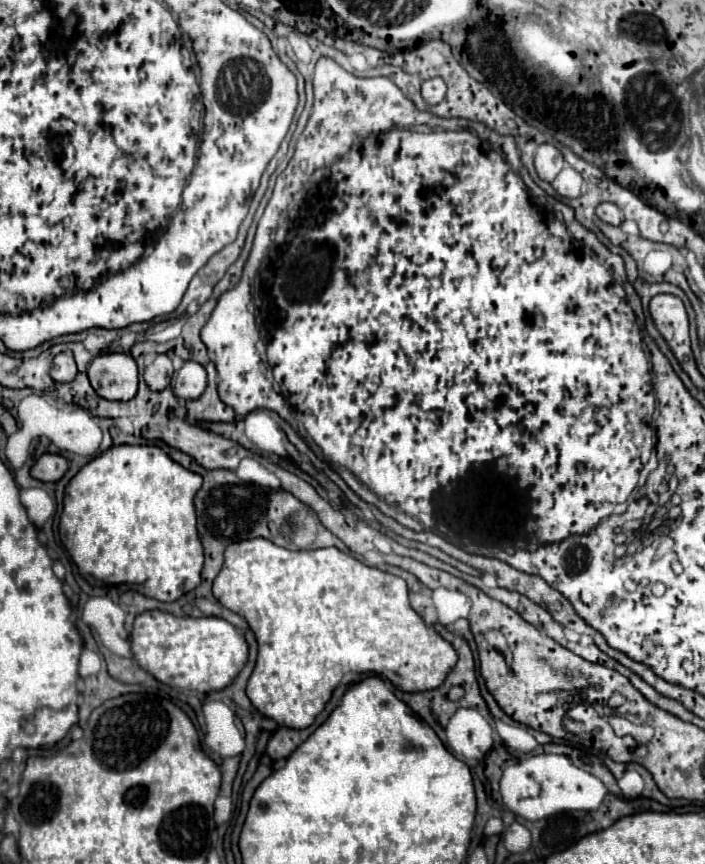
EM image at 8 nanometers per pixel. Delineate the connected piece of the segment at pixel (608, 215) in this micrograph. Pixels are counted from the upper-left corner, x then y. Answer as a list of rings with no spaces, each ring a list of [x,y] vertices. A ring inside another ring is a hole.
[[[601,203],[597,207],[597,217],[609,225],[621,225],[621,209],[613,203]]]

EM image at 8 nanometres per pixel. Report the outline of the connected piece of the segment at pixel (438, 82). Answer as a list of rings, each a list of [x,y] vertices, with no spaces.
[[[441,77],[427,79],[427,81],[423,81],[423,87],[421,87],[423,99],[425,99],[429,105],[437,105],[439,101],[443,101],[445,91],[447,91],[447,85],[445,85],[445,81],[443,81]]]

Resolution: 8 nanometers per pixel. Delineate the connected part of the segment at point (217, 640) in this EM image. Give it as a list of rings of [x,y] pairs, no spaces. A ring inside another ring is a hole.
[[[145,611],[135,617],[129,635],[137,665],[157,681],[175,689],[211,693],[227,687],[243,669],[249,649],[245,637],[219,617],[175,617],[163,611]]]

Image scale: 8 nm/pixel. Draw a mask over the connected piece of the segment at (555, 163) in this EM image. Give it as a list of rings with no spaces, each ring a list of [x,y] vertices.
[[[547,143],[539,145],[539,149],[535,153],[535,171],[537,171],[537,175],[543,181],[551,183],[559,175],[561,169],[563,169],[563,155],[559,153],[559,149],[553,147],[553,145],[547,145]]]

